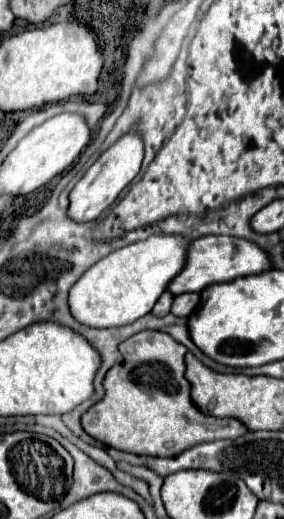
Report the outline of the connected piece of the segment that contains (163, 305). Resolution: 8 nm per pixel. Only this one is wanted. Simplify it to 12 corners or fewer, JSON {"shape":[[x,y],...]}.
{"shape":[[163,293],[155,303],[153,313],[163,317],[171,311],[173,293]]}

